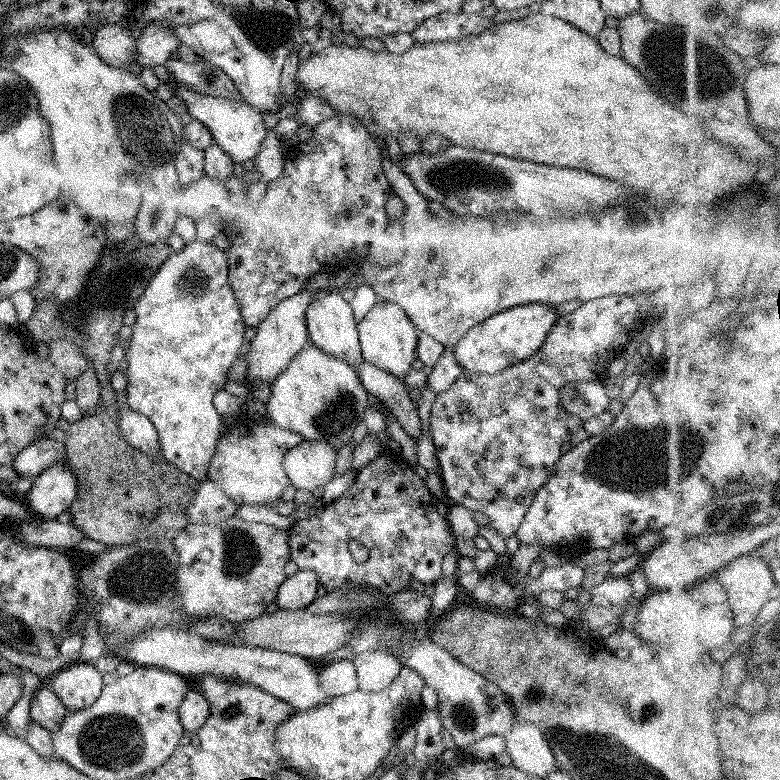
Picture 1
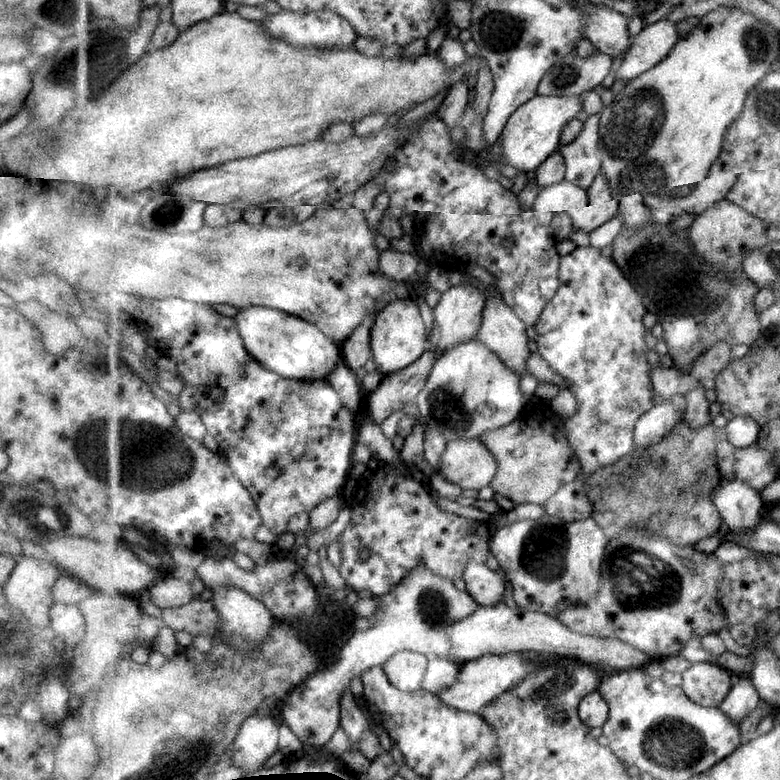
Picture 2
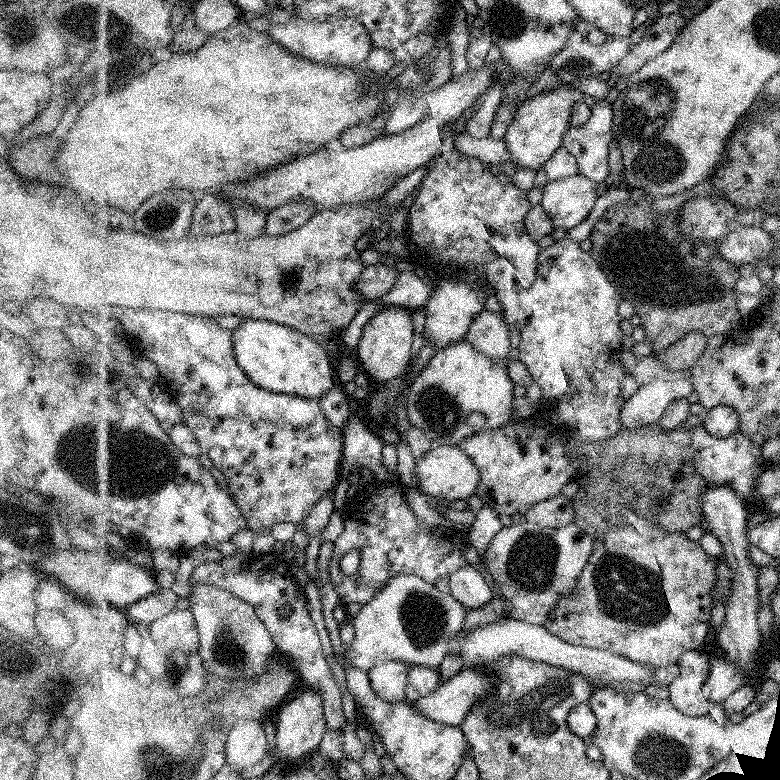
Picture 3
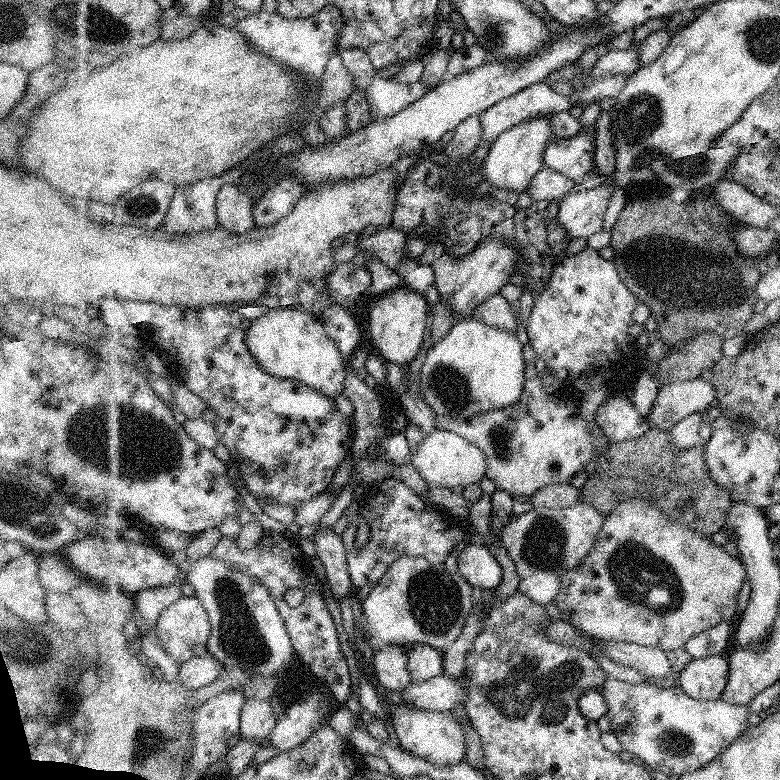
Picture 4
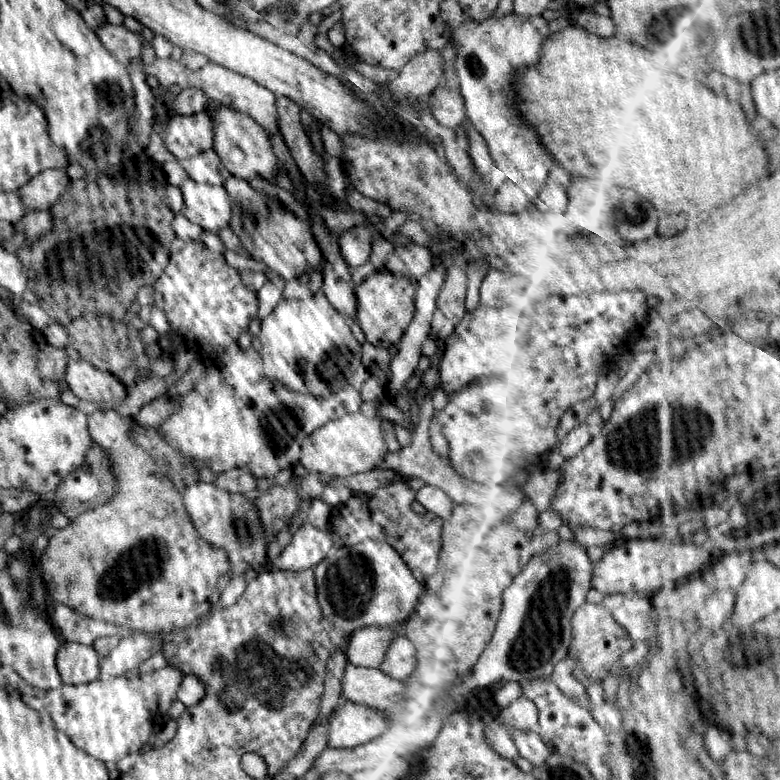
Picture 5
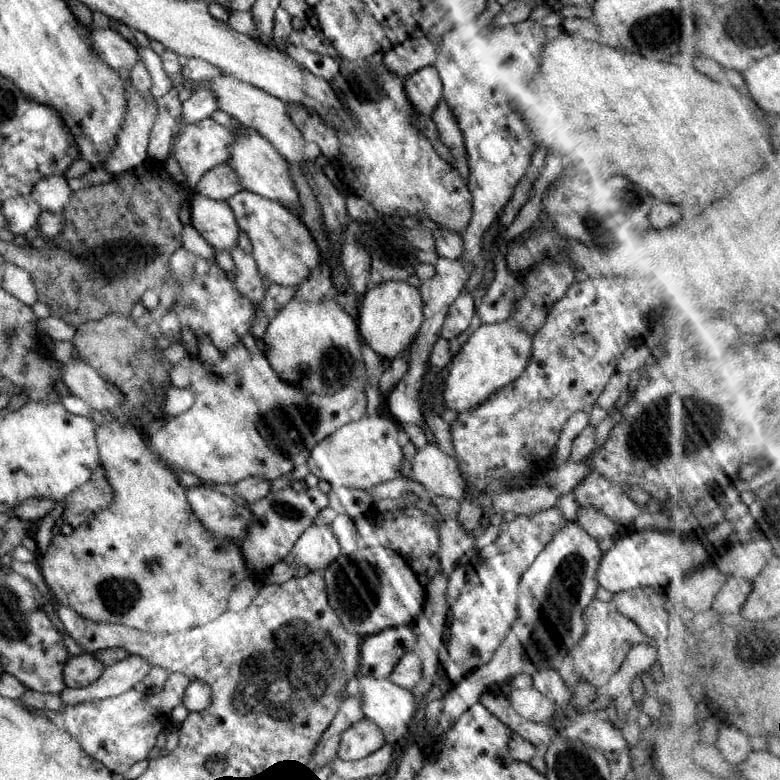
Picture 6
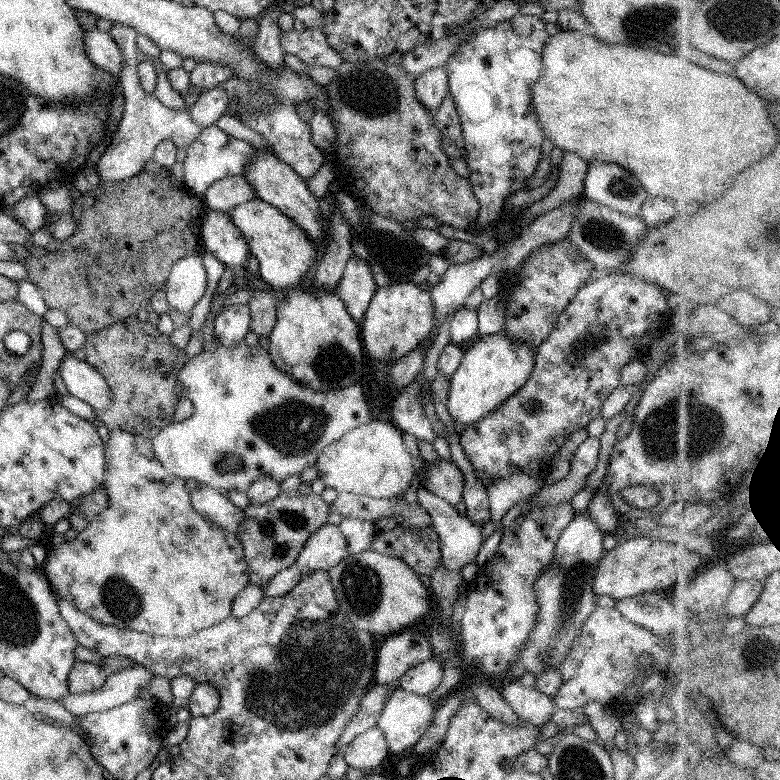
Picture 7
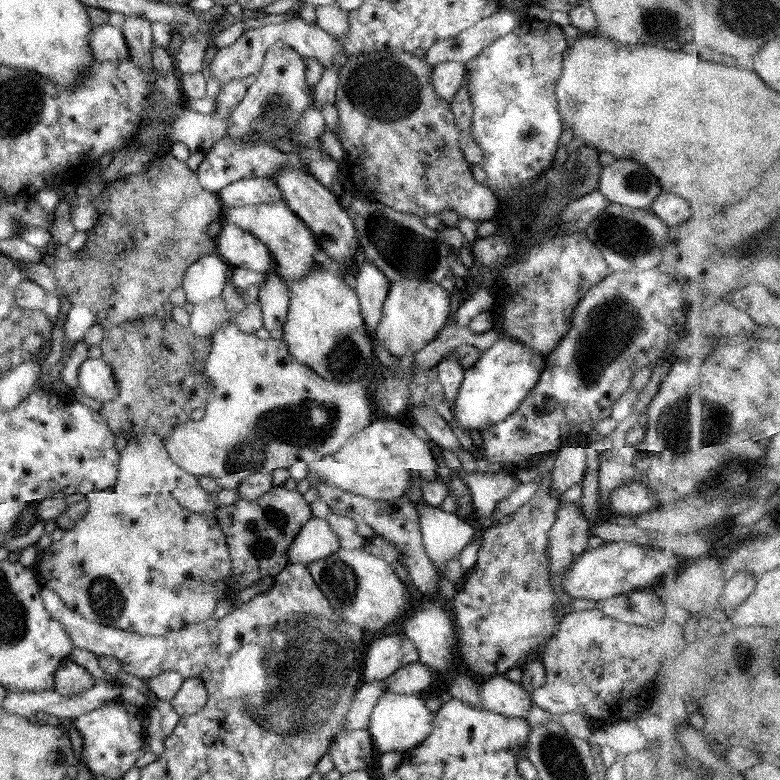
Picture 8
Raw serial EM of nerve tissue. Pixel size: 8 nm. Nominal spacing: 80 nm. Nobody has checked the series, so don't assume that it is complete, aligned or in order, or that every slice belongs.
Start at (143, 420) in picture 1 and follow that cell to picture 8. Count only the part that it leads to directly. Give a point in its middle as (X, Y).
(94, 377)

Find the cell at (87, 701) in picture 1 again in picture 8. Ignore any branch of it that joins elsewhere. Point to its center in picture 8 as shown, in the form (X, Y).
(70, 679)

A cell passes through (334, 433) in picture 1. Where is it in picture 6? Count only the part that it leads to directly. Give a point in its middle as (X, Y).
(312, 345)

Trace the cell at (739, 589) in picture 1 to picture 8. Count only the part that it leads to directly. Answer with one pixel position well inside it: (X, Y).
(775, 602)

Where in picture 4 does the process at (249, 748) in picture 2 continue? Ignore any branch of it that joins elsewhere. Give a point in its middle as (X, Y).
(258, 721)

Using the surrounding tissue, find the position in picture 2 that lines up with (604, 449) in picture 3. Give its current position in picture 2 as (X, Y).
(624, 459)

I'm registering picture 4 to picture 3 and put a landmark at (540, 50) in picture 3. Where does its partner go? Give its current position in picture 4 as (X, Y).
(529, 64)

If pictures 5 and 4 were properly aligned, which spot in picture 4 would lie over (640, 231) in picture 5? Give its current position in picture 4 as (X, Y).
(134, 218)

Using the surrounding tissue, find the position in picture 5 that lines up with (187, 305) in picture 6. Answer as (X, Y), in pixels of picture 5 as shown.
(181, 295)

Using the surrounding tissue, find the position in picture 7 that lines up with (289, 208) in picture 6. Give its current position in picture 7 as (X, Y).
(295, 215)

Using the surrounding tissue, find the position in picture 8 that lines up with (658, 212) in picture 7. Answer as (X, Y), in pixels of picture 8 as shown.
(672, 210)

